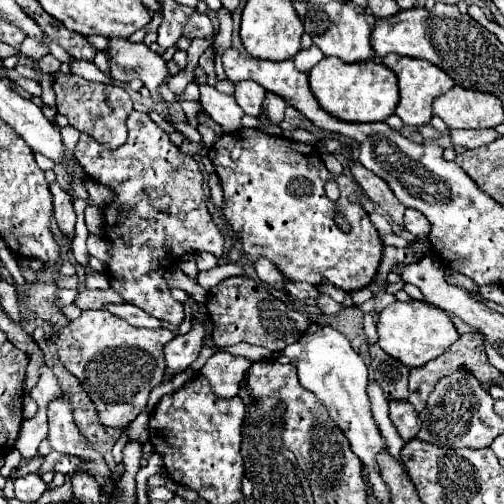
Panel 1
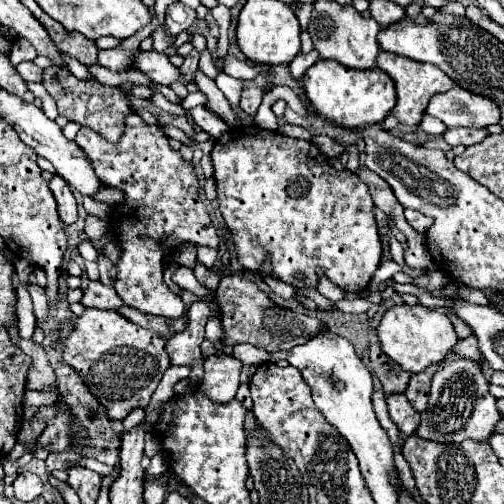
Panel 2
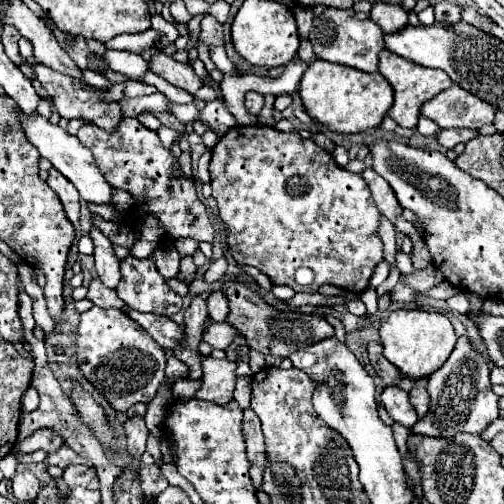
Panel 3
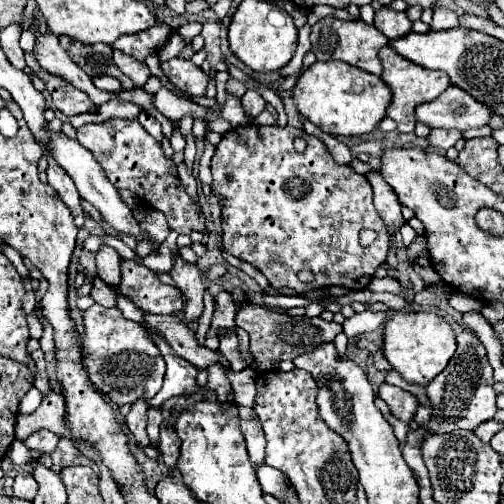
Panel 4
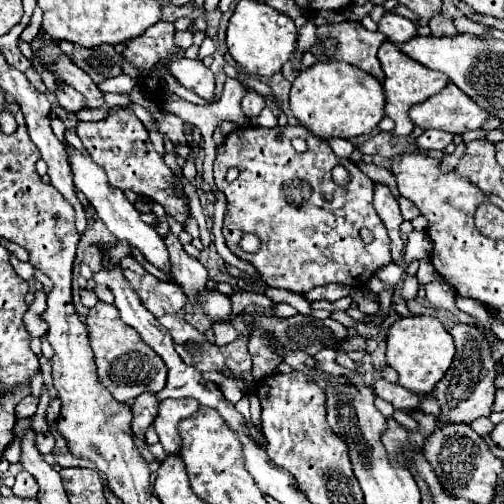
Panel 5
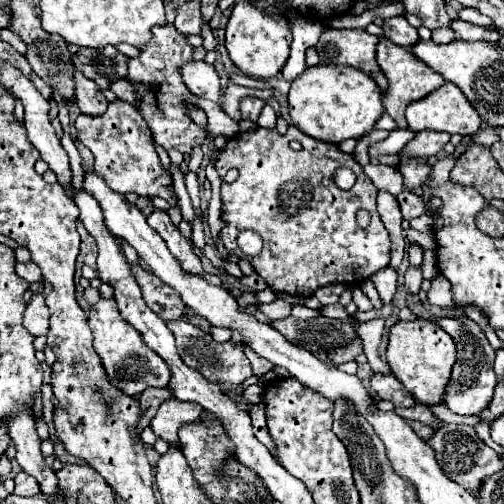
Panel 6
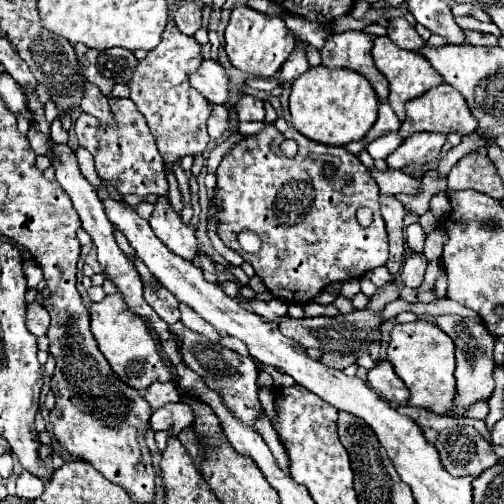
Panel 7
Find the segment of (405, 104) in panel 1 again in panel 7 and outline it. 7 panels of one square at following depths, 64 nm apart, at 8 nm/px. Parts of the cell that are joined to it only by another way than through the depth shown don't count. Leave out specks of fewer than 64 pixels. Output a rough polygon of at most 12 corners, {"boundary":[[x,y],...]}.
{"boundary":[[386,36],[372,56],[390,82],[388,104],[404,122],[404,104],[440,86],[442,76],[418,52]]}

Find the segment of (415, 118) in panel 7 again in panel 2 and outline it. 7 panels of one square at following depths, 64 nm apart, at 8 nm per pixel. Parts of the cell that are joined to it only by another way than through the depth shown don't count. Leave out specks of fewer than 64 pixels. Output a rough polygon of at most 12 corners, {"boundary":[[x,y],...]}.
{"boundary":[[454,86],[426,112],[448,128],[500,122],[494,100]]}

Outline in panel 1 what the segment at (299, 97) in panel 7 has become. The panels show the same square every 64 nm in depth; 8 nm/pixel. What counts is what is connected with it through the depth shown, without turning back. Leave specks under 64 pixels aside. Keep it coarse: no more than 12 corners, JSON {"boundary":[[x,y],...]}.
{"boundary":[[322,58],[310,88],[346,122],[394,114],[398,78],[378,58]]}

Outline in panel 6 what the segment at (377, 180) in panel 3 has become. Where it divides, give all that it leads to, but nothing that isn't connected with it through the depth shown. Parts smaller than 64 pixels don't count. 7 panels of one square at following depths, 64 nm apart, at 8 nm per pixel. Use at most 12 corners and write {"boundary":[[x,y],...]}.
{"boundary":[[378,192],[378,214],[392,240],[390,266],[398,268],[406,244],[400,206],[392,194]]}

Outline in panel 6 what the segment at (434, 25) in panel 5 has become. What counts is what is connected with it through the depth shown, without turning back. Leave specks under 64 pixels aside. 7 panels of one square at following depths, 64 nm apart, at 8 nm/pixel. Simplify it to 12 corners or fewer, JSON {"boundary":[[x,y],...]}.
{"boundary":[[452,28],[432,30],[436,44],[452,42],[456,38]]}

